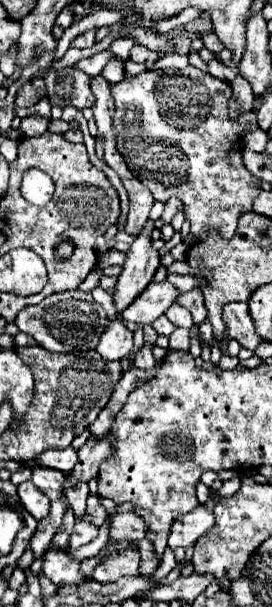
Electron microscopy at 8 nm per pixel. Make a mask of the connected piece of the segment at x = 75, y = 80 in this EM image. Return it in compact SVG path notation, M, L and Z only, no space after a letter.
M73 67L47 73L45 87L49 93L51 105L57 105L61 109L67 105L85 109L85 107L91 107L95 101L89 89L89 75L83 75L83 71Z

